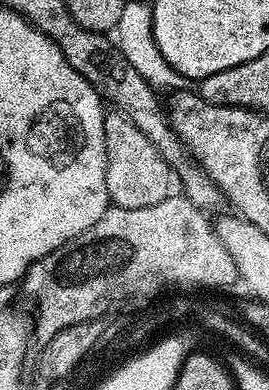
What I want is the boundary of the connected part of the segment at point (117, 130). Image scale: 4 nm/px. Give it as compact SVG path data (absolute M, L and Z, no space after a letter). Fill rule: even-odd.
M107 112L104 123L106 171L105 184L111 204L124 209L155 206L171 194L174 175L152 141L125 114Z

